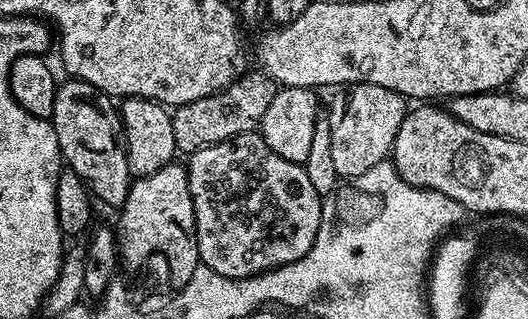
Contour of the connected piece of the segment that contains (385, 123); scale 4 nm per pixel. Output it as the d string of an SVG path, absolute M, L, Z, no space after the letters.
M354 82L334 94L337 95L327 111L331 128L331 157L338 179L348 180L363 176L363 172L390 157L399 124L403 124L407 113L407 102L391 88L366 82Z

